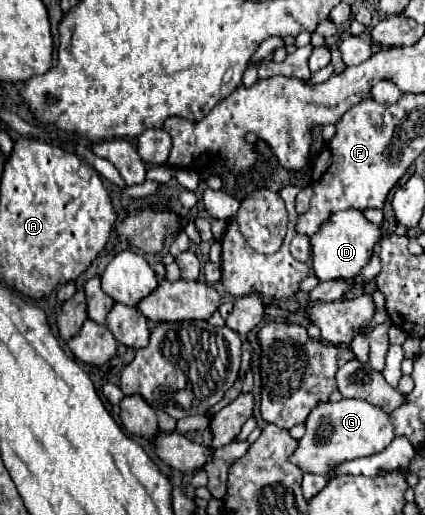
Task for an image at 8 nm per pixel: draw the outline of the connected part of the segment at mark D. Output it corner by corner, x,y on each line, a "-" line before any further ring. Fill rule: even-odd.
339,211
337,215
331,215
331,221
321,227
317,235
311,237
311,255
313,255
313,273
319,281
335,281
345,279
349,283
355,281
355,277
361,273
361,269
369,263
373,245
385,235
385,229
377,229
371,225
361,211

